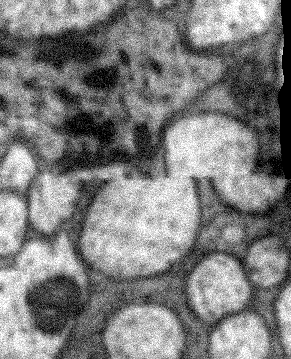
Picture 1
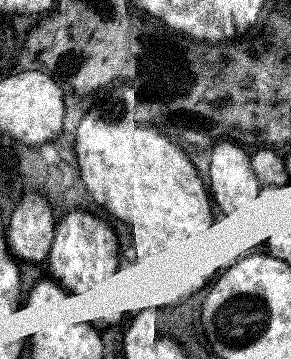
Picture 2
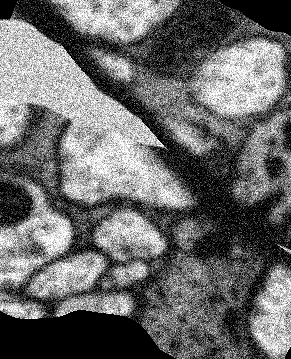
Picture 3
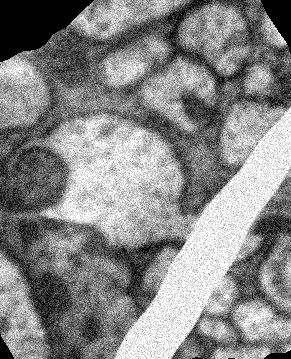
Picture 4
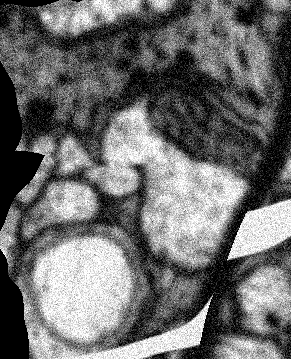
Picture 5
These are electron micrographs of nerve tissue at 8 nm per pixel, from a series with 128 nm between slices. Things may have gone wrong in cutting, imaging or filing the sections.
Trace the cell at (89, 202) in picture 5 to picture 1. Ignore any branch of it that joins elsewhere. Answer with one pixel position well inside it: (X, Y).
(2, 232)

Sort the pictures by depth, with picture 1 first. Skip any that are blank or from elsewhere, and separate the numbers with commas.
1, 2, 3, 4, 5

